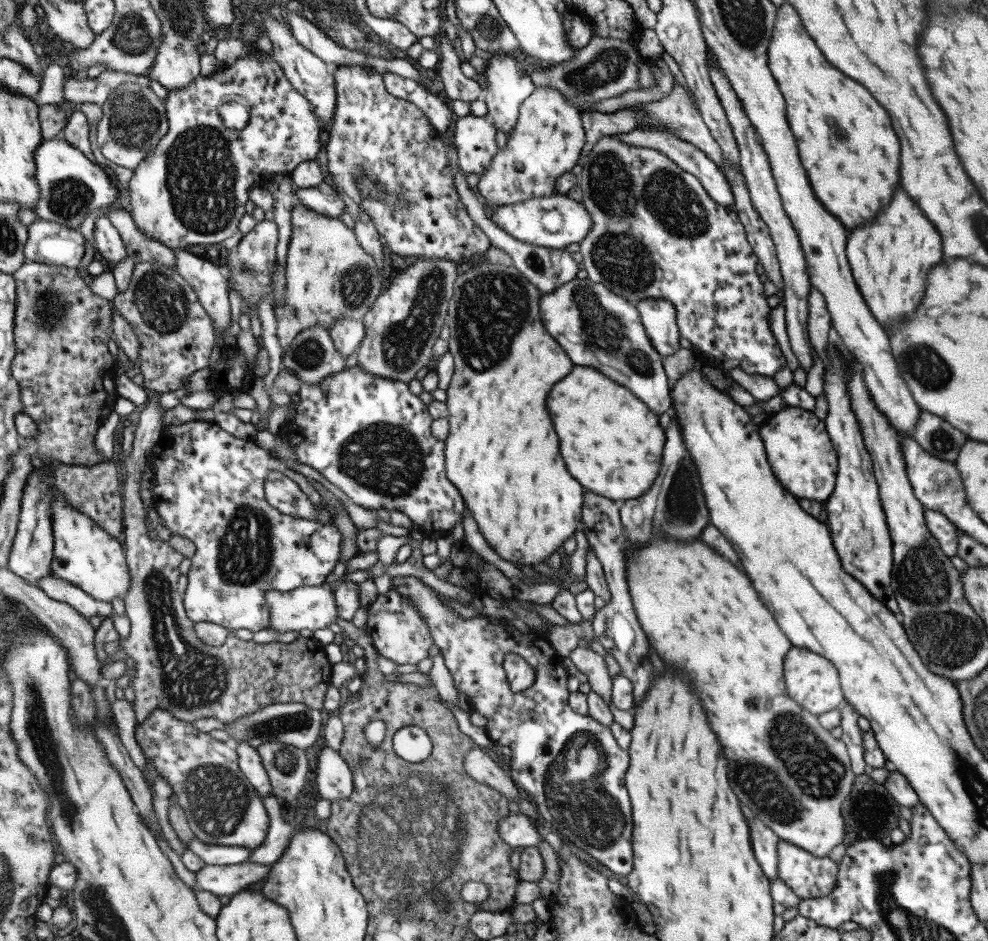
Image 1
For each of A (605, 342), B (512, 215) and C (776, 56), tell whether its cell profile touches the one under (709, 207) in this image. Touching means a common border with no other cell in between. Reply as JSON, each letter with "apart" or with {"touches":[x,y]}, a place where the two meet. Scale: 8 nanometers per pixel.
{"A":{"touches":[609,290]},"B":{"touches":[589,221]},"C":"apart"}

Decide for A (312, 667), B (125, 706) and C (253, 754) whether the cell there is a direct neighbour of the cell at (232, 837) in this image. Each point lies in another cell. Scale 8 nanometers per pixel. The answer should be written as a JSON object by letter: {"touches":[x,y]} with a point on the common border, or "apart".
{"A":{"touches":[169,710]},"B":{"touches":[138,742]},"C":{"touches":[245,773]}}

